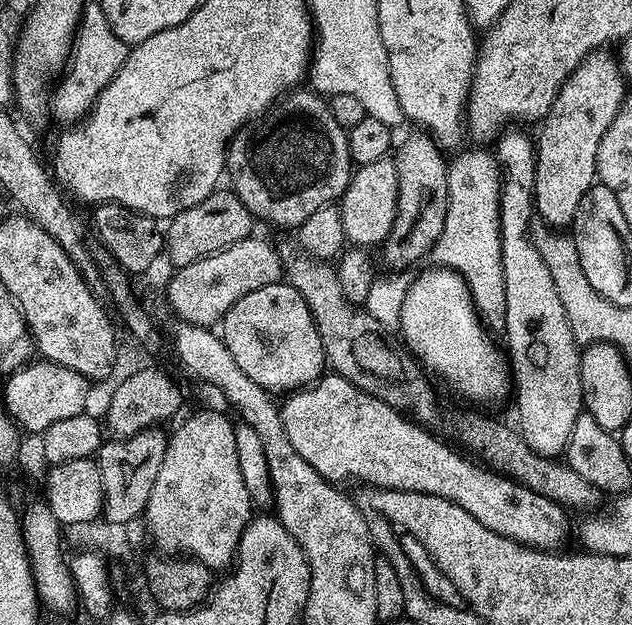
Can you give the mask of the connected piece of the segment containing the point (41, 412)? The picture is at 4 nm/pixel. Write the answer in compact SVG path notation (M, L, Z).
M45 360L31 361L11 373L5 380L7 382L2 407L8 411L17 429L25 433L44 432L46 426L54 426L54 422L59 422L62 418L74 418L74 414L82 414L89 407L88 390L91 391L91 383L84 375L56 363Z

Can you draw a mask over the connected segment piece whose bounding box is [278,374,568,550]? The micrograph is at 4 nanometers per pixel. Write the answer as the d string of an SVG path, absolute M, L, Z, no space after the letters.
M335 374L321 375L315 384L310 384L302 388L297 388L291 394L283 397L283 402L279 405L280 418L282 426L286 430L286 438L290 438L290 446L294 446L294 450L298 450L298 454L302 454L302 458L306 458L306 462L310 462L310 466L314 466L314 470L318 470L318 474L322 474L324 479L333 482L341 482L340 480L357 480L357 485L367 486L369 488L385 488L386 490L402 490L403 492L421 492L422 494L434 494L438 498L446 498L450 502L454 502L454 506L462 506L462 510L466 510L466 514L474 514L474 518L478 518L478 522L482 522L482 526L486 526L486 530L494 530L494 534L502 534L506 538L510 538L519 544L529 544L531 548L542 548L545 550L556 550L561 547L560 544L568 536L568 524L564 521L565 513L553 502L547 500L542 494L532 492L526 486L516 483L515 480L496 472L482 471L458 458L452 451L448 450L436 437L431 436L429 429L425 425L417 422L415 419L409 418L398 408L392 408L386 402L382 402L378 398L374 398L370 394L366 394L362 390L358 390L358 386L354 386L350 382L346 382L346 378Z

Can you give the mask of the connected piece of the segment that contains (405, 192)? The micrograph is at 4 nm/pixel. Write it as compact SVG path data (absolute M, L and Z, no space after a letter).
M416 135L420 136L408 136L401 144L399 141L394 152L398 170L398 206L394 226L382 245L382 251L386 259L396 264L412 264L423 256L425 259L438 242L446 222L449 161L431 136Z

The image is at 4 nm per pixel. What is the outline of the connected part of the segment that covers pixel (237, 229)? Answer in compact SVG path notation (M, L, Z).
M231 190L211 192L198 206L190 206L190 210L182 210L177 216L167 221L166 253L176 268L190 266L190 262L198 262L198 258L206 258L215 252L226 250L226 246L234 246L234 242L242 242L253 235L254 218L242 206L240 199Z

